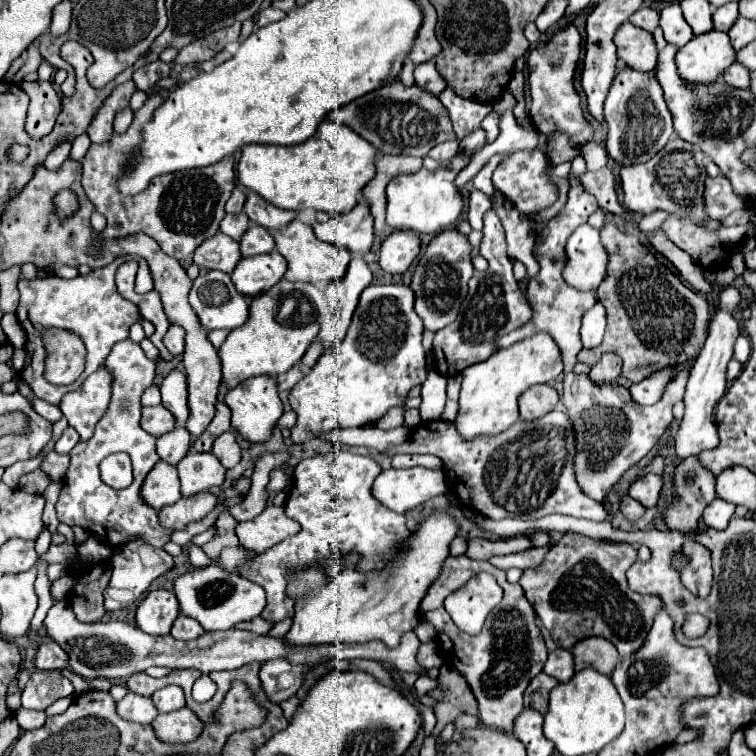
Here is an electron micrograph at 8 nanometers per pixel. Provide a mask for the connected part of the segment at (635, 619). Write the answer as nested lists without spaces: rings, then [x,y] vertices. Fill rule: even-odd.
[[[564,533],[546,555],[540,569],[524,571],[520,585],[556,645],[572,649],[578,641],[598,635],[610,639],[620,657],[628,657],[638,651],[656,613],[664,607],[658,597],[642,595],[628,587],[626,571],[634,561],[636,547],[628,543]]]

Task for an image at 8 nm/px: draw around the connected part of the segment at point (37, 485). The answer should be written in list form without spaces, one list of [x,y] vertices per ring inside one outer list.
[[[32,471],[20,477],[20,489],[26,493],[44,493],[44,489],[52,483],[48,473],[44,471]]]

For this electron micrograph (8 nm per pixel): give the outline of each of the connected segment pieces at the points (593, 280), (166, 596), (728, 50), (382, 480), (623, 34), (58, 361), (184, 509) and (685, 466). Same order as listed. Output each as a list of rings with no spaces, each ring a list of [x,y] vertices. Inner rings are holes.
[[[588,223],[580,225],[568,239],[568,267],[564,279],[576,289],[598,289],[606,273],[606,251],[600,243],[598,229]]]
[[[150,591],[136,609],[136,625],[148,635],[168,635],[178,613],[176,595],[172,591]]]
[[[710,31],[696,35],[676,53],[680,77],[688,85],[710,85],[736,61],[736,51],[728,43],[728,35]]]
[[[426,467],[382,471],[372,487],[372,495],[396,513],[406,513],[442,493],[446,493],[444,473]]]
[[[630,21],[622,23],[616,31],[616,47],[618,57],[632,67],[634,71],[652,71],[656,67],[658,51],[652,33],[634,27]]]
[[[52,331],[48,335],[48,363],[46,379],[50,383],[68,385],[84,371],[84,343],[76,335]]]
[[[200,493],[192,499],[180,499],[174,505],[162,507],[158,511],[160,525],[166,529],[186,529],[188,523],[204,519],[218,503],[218,497],[212,493]]]
[[[697,456],[683,459],[675,469],[674,501],[664,513],[670,529],[694,535],[704,507],[716,497],[716,477],[704,469]],[[690,471],[692,481],[686,481]]]

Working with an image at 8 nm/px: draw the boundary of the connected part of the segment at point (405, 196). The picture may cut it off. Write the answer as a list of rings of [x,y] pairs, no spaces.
[[[464,151],[456,155],[456,167],[450,169],[436,169],[436,171],[428,171],[428,169],[420,169],[416,173],[410,175],[400,175],[398,179],[392,179],[392,183],[388,185],[388,207],[386,207],[386,223],[390,229],[408,229],[414,231],[418,235],[426,233],[426,235],[438,235],[446,229],[450,229],[450,225],[454,225],[464,209],[464,201],[462,201],[462,193],[460,189],[454,185],[456,175],[470,163],[474,151]]]

